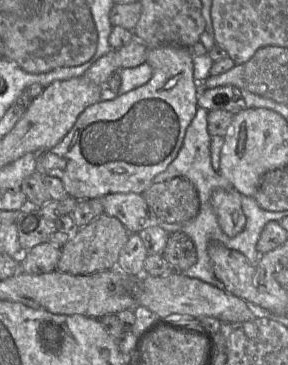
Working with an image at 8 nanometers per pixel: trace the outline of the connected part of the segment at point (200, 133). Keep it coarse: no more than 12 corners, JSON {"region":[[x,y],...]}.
{"region":[[198,106],[177,157],[153,179],[188,178],[200,203],[233,186],[214,171],[208,111]]}

